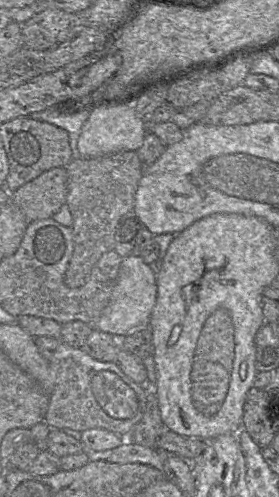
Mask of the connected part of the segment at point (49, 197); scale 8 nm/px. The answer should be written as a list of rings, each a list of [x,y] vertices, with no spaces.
[[[65,167],[47,170],[10,193],[28,222],[52,218],[66,203],[68,174]]]

